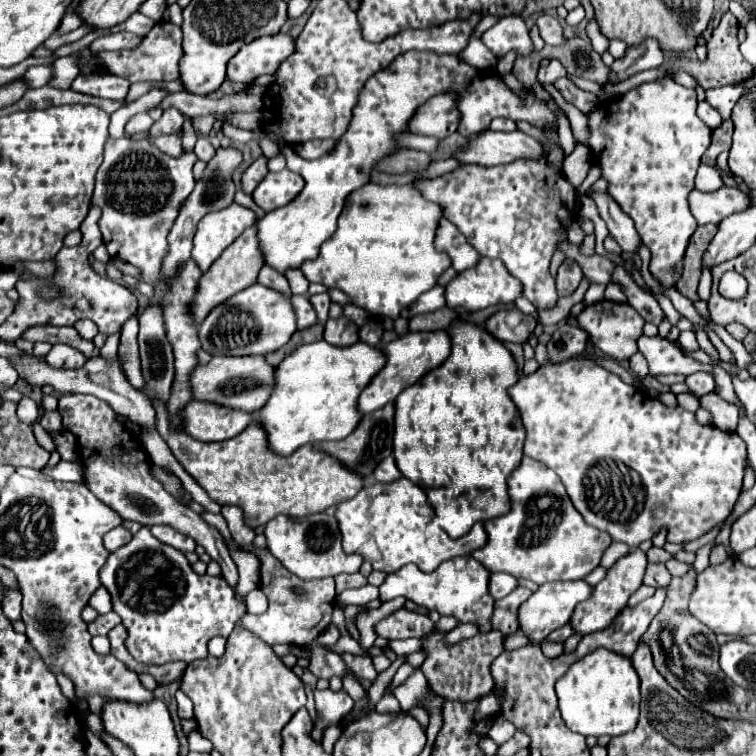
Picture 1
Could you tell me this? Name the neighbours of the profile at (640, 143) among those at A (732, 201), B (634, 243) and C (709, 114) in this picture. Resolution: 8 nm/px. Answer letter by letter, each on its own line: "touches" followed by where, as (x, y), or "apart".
A: touches (690, 209)
B: touches (627, 215)
C: touches (701, 118)

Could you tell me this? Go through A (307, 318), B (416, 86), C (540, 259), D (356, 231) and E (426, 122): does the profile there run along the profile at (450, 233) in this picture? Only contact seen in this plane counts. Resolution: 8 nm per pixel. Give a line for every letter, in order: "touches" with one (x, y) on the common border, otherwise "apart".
A: apart
B: apart
C: touches (463, 235)
D: touches (436, 247)
E: apart

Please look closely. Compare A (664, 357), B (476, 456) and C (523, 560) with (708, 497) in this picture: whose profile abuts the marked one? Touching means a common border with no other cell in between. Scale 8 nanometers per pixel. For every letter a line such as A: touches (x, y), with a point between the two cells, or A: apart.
A: apart
B: touches (518, 412)
C: touches (568, 495)

